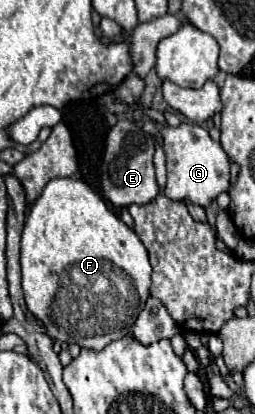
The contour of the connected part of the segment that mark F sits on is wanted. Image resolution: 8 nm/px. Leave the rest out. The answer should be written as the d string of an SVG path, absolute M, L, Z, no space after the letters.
M52 179L24 225L22 233L22 289L26 309L42 321L48 337L62 343L76 343L100 351L110 341L122 339L134 327L150 295L150 261L148 251L138 235L126 227L104 203L104 199L82 179Z

